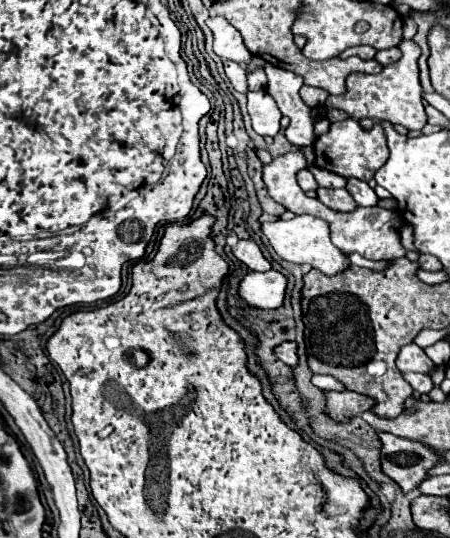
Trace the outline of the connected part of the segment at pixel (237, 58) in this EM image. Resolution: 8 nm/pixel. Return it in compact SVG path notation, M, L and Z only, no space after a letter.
M213 16L207 20L207 26L211 28L215 42L213 42L213 52L221 58L221 60L233 60L241 66L247 66L253 58L253 54L247 50L247 46L243 44L241 34L221 16Z

